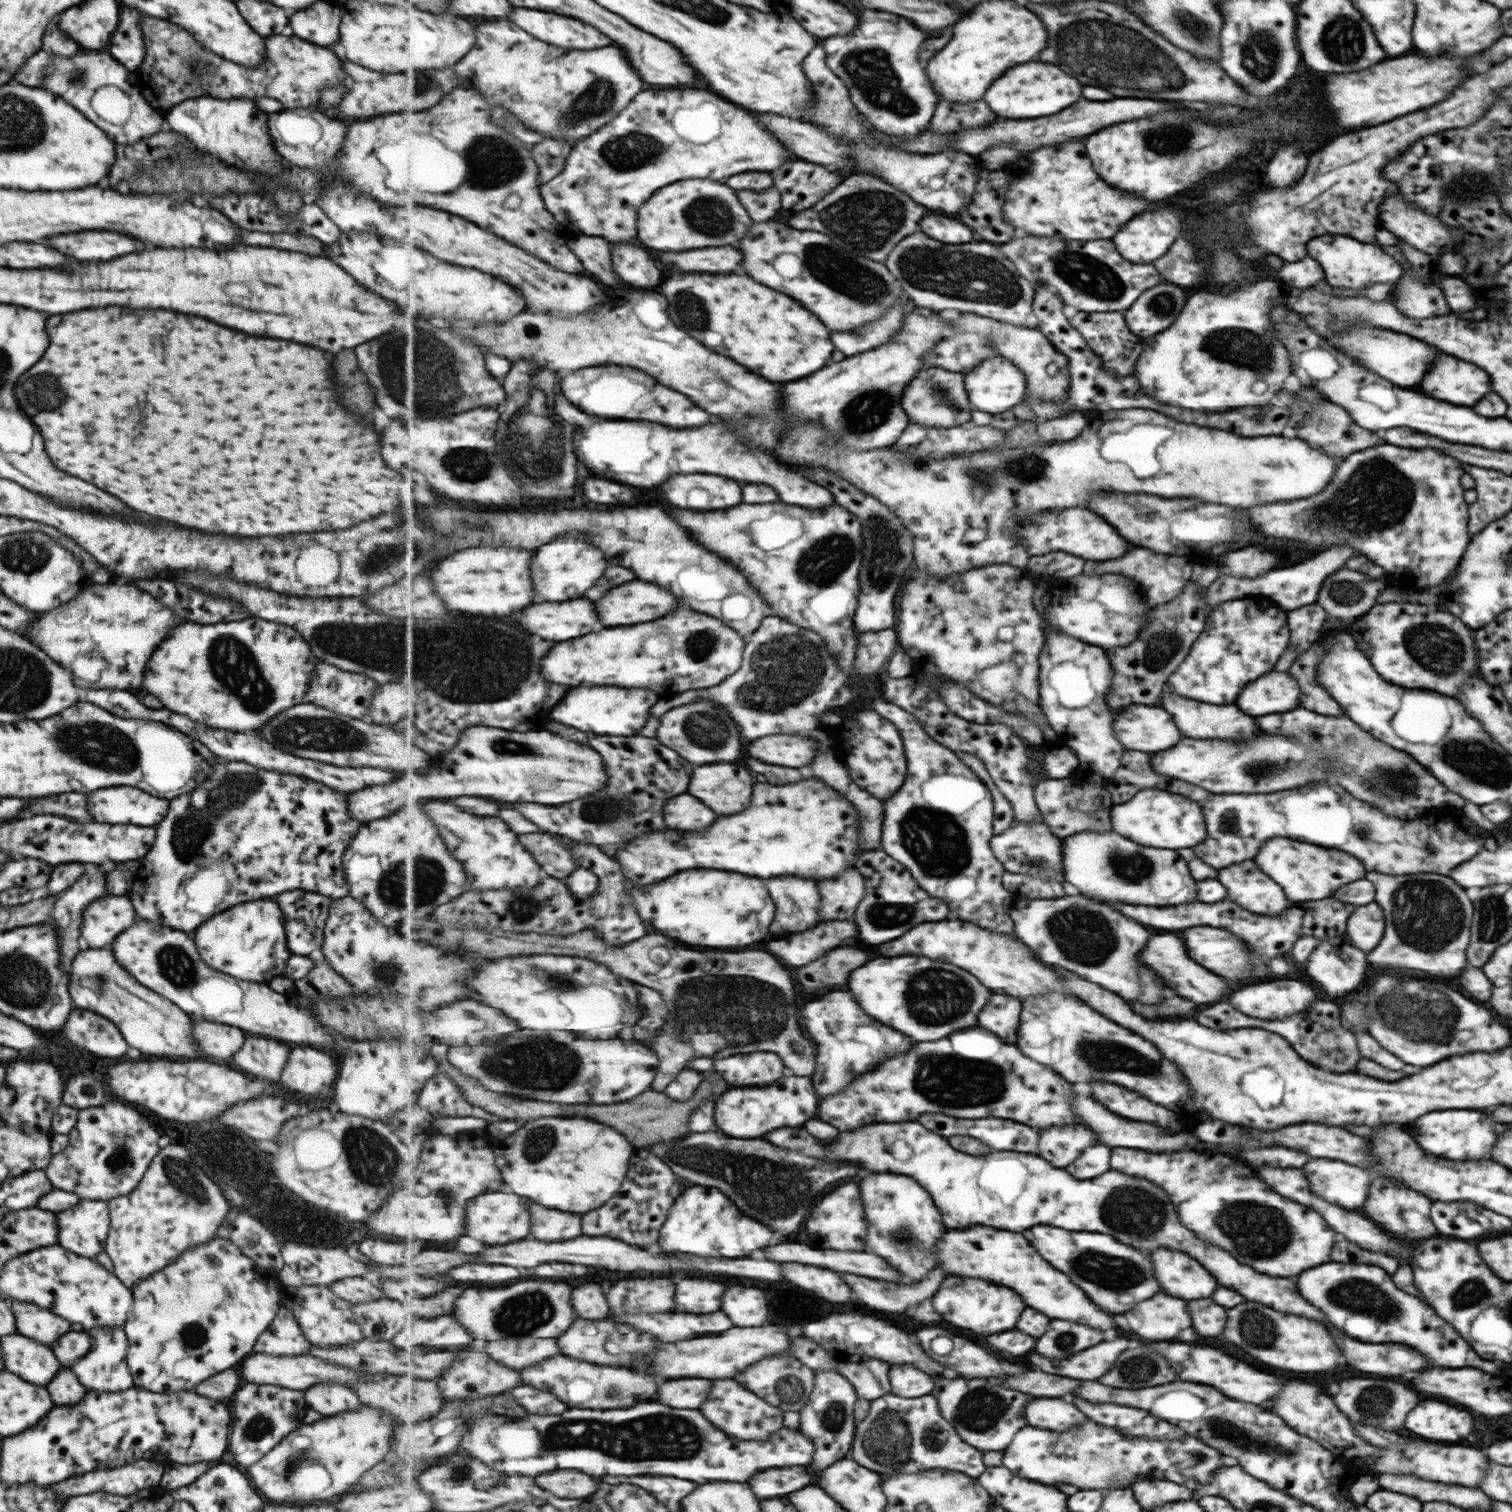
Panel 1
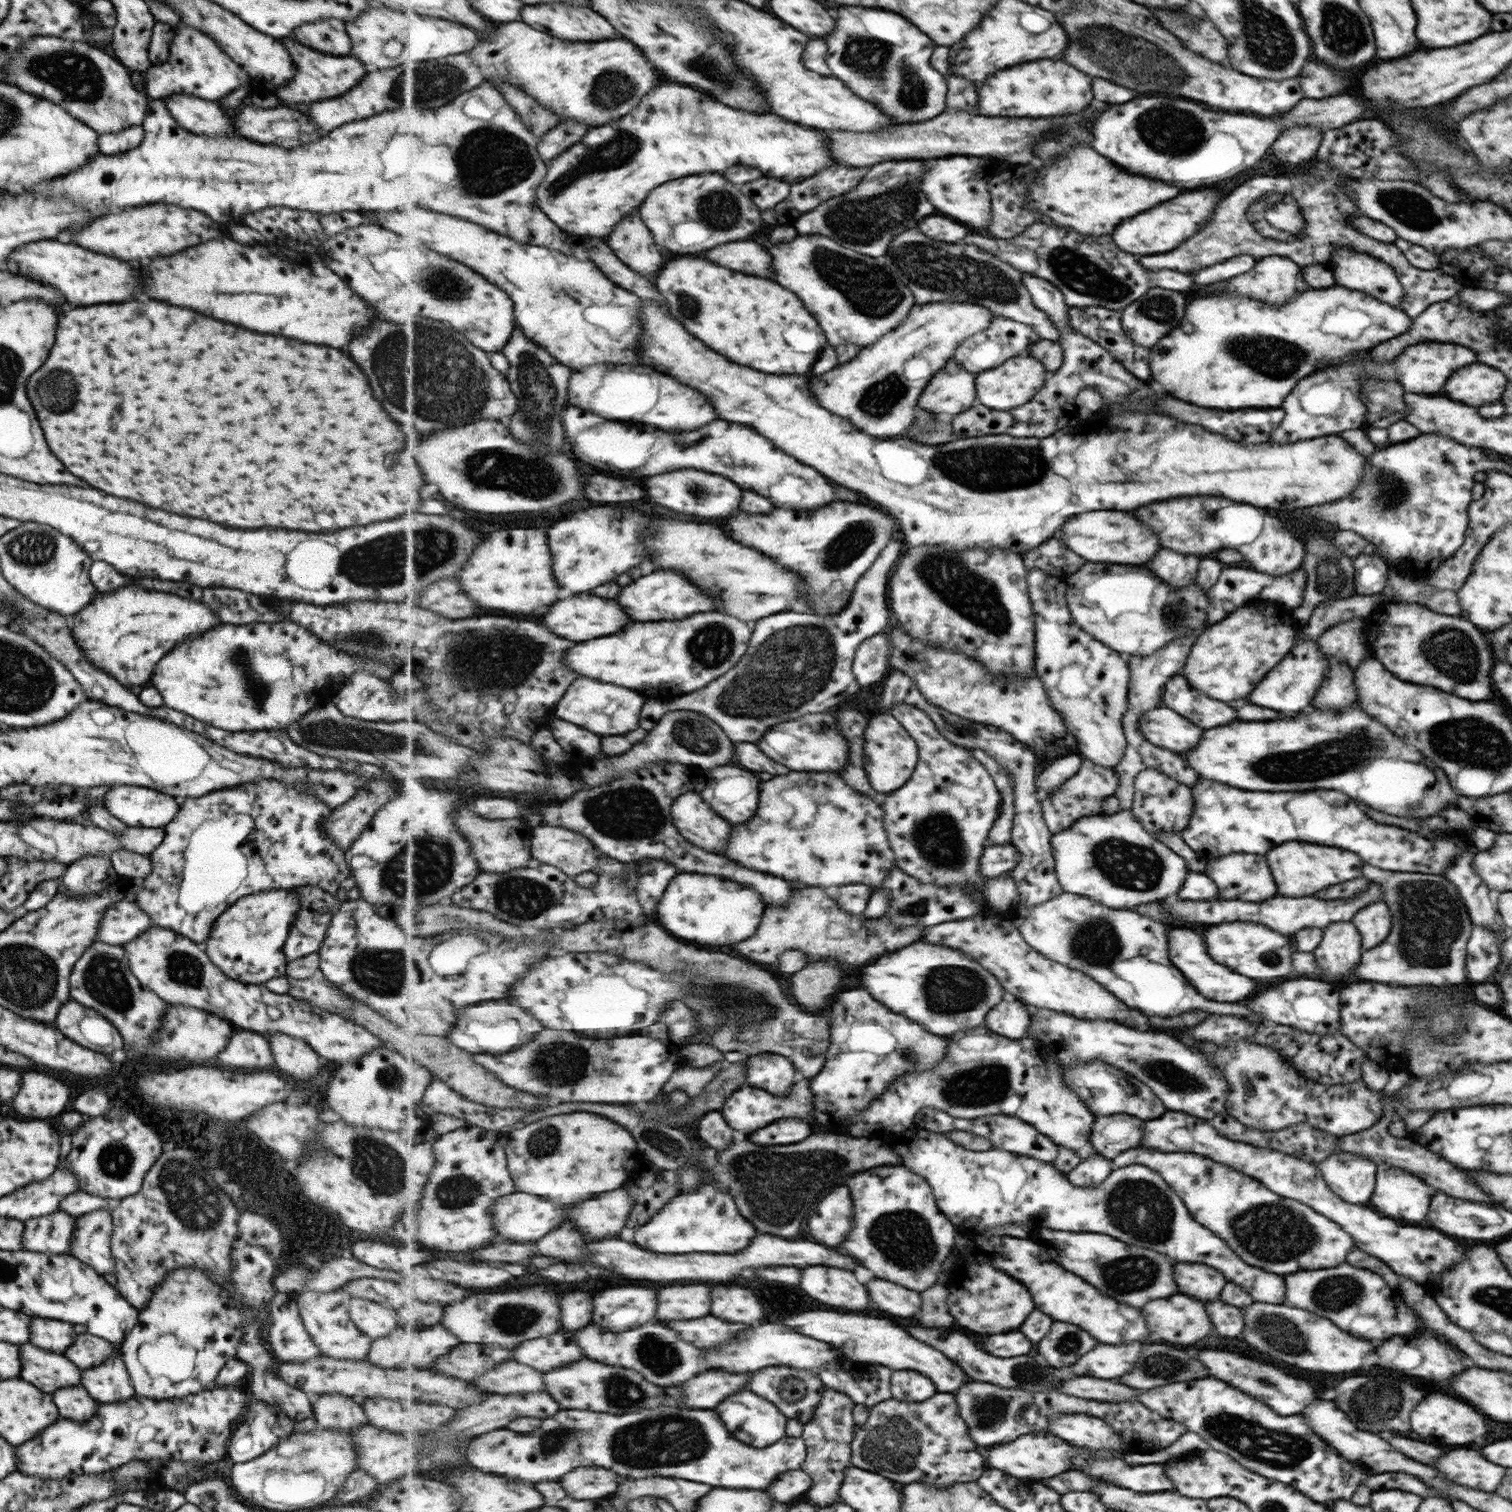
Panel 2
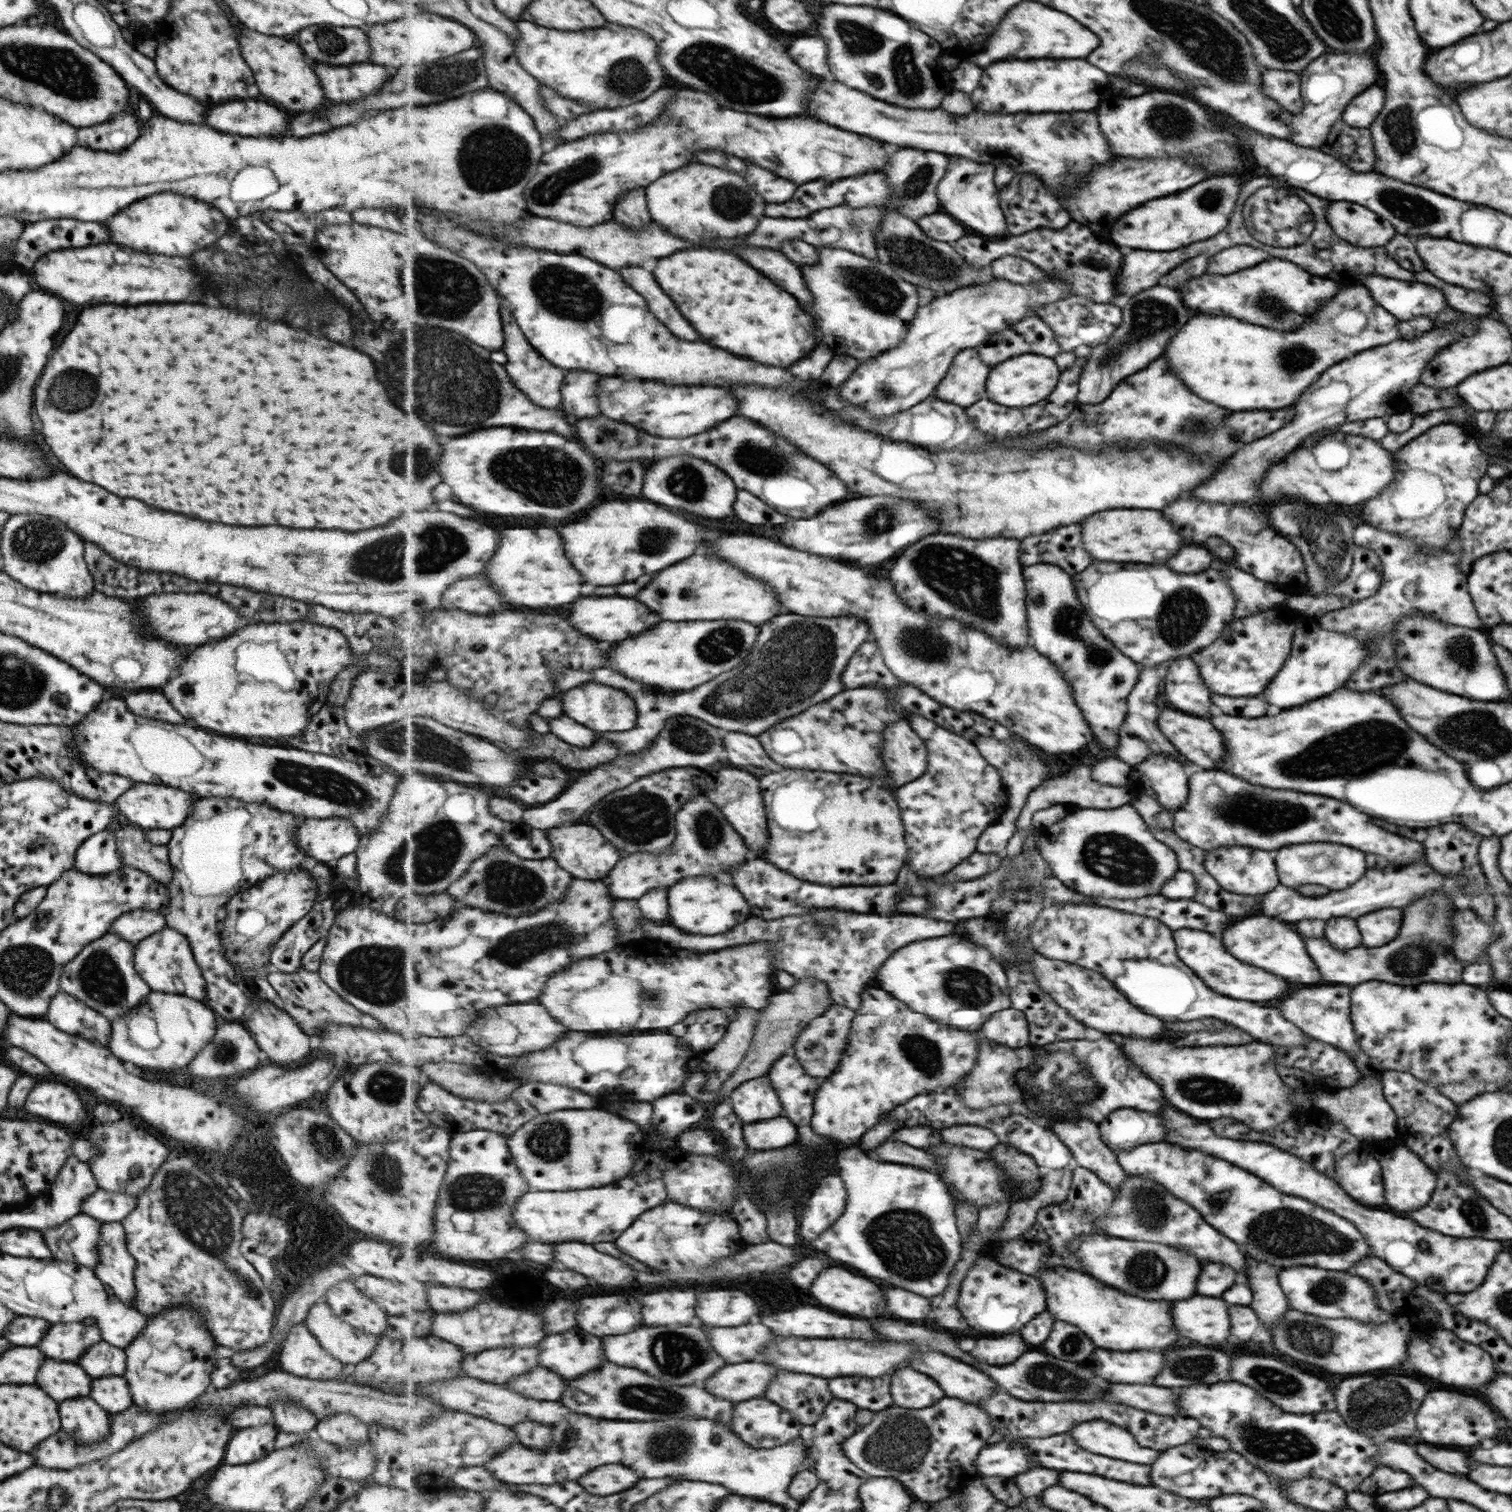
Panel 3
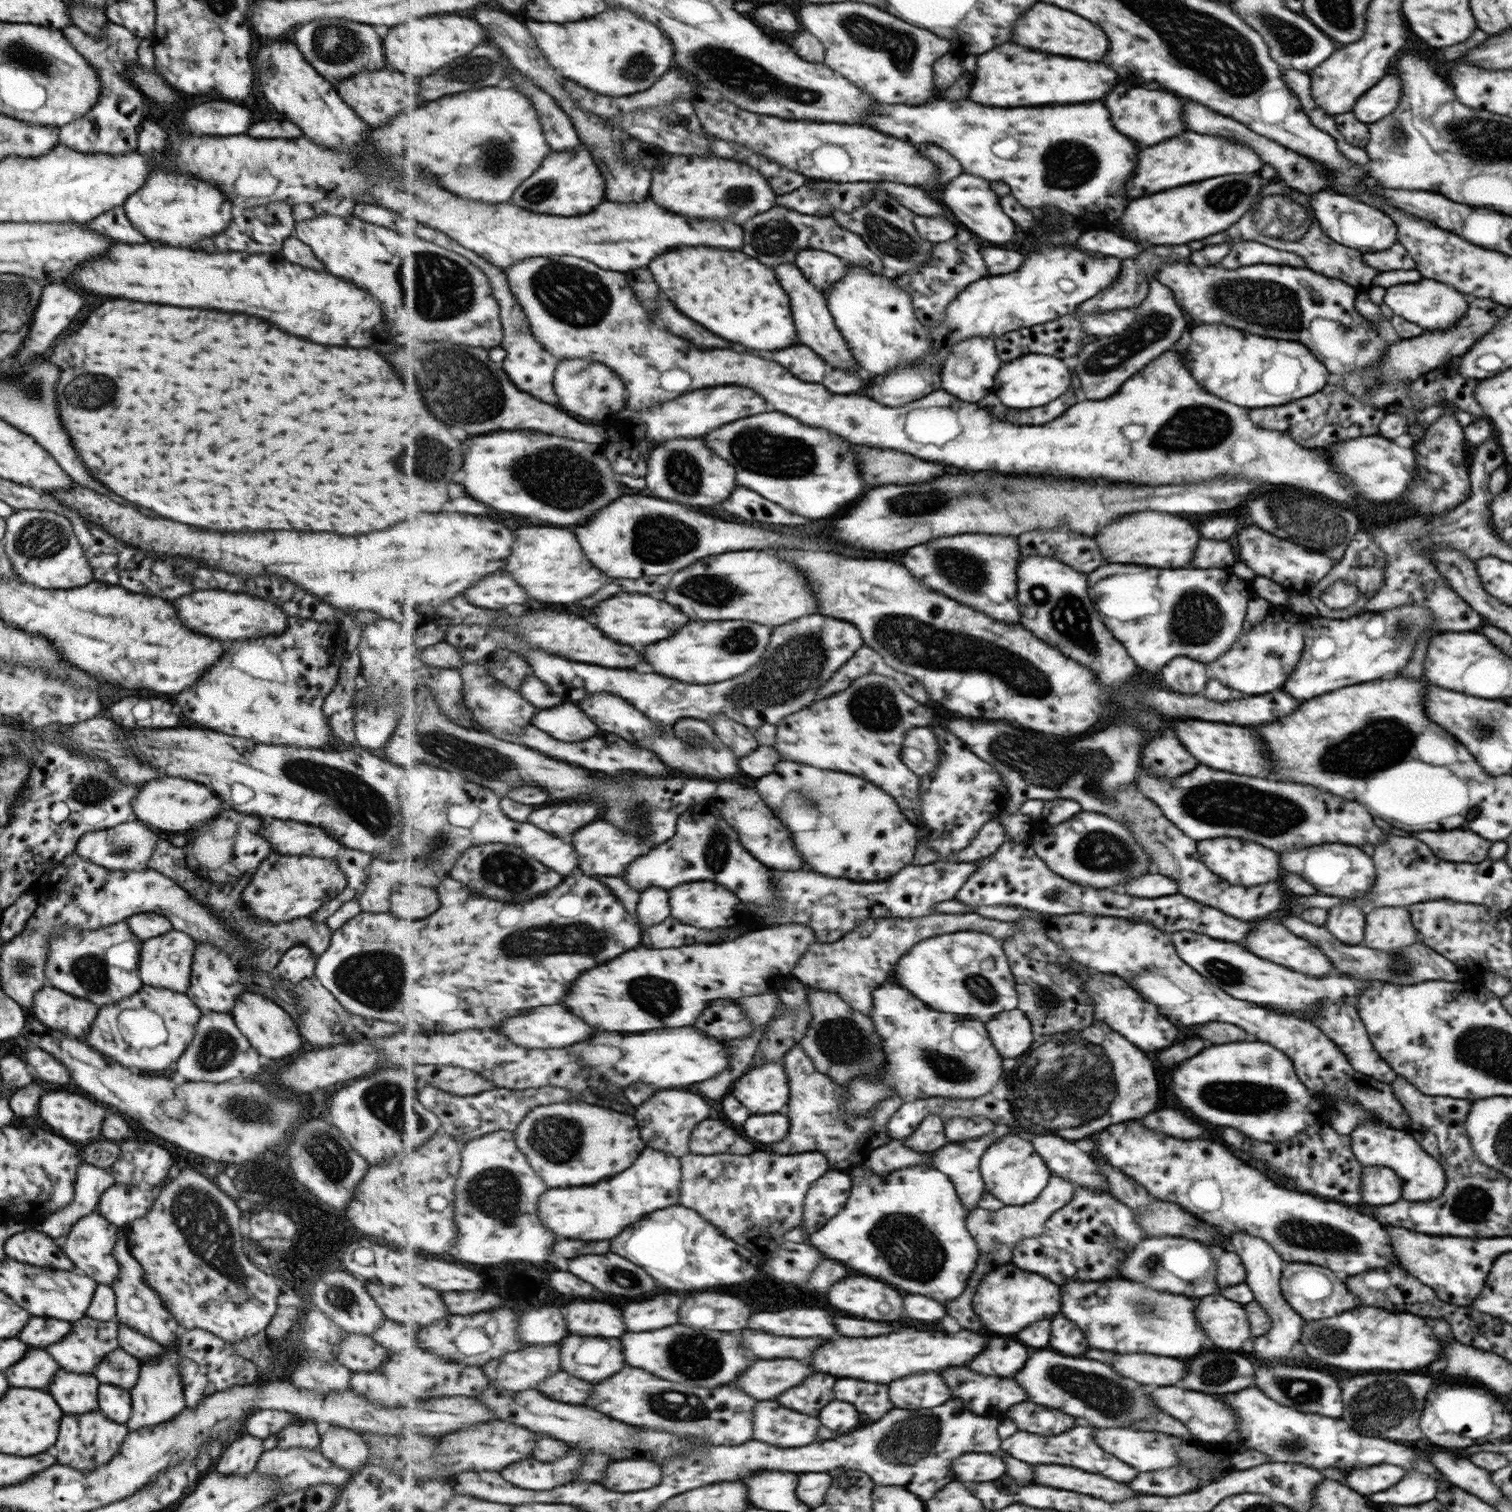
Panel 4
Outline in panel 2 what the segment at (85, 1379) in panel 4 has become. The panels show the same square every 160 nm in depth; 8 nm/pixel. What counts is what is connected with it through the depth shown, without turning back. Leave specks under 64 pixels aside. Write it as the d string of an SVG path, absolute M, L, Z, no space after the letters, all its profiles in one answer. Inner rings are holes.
M29 1342L19 1344L21 1372L19 1378L33 1384L41 1392L53 1392L63 1386L79 1384L79 1370L61 1354L45 1352Z

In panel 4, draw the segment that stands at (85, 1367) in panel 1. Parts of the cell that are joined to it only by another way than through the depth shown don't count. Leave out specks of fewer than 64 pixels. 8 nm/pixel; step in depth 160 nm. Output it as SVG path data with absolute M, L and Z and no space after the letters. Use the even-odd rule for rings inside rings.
M99 1384L97 1388L98 1410L103 1413L109 1420L119 1424L125 1424L129 1418L130 1394L112 1384Z

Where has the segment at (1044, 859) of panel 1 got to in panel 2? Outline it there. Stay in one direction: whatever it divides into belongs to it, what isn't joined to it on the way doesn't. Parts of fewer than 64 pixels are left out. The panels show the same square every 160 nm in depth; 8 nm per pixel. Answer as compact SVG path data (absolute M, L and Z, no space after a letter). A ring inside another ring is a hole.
M1013 842L1004 845L987 845L982 856L982 873L987 878L997 878L1014 870L1022 857Z

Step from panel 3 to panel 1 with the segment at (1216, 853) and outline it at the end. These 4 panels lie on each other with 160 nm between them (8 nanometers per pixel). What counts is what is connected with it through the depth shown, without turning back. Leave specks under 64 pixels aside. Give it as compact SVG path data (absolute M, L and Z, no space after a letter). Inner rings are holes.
M1251 860L1233 864L1237 868L1218 870L1217 880L1229 888L1229 900L1251 913L1263 916L1281 915L1292 903L1281 886L1269 880Z

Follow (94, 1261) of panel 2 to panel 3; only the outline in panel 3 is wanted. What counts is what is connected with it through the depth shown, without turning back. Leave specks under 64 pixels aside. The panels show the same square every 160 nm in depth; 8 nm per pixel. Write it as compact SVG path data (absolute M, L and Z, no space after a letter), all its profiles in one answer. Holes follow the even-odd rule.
M120 1222L101 1223L96 1244L95 1276L113 1291L123 1304L133 1307L133 1270L135 1261L125 1248L125 1237Z

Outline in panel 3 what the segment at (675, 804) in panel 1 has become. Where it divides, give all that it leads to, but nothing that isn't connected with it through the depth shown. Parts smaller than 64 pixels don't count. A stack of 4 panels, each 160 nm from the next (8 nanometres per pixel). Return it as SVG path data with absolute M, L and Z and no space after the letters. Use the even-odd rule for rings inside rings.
M697 796L685 803L676 814L676 842L669 852L655 855L652 852L627 854L616 867L602 880L617 900L638 900L651 889L661 886L669 888L683 878L713 874L721 870L735 868L747 860L749 848L744 838L726 819L723 811L710 801L708 796Z

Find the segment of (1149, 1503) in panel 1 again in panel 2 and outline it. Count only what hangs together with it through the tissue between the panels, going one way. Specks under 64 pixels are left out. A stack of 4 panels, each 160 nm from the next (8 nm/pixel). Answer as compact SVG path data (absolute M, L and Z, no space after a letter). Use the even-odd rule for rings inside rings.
M1089 1460L1085 1468L1081 1468L1083 1474L1109 1480L1121 1488L1129 1488L1133 1492L1161 1492L1161 1490L1173 1490L1171 1480L1167 1480L1163 1474L1163 1468L1159 1464L1143 1464L1143 1466L1125 1466L1121 1460Z

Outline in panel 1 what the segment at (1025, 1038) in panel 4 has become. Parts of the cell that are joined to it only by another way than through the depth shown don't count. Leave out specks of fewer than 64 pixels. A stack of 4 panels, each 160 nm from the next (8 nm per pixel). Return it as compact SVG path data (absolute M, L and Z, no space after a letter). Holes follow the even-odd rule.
M993 992L980 1012L979 1026L1000 1036L1007 1044L1018 1042L1023 1001L1003 992Z

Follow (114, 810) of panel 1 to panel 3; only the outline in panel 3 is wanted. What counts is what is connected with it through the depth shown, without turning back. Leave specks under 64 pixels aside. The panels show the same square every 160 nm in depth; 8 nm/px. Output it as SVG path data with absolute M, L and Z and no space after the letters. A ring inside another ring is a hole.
M135 783L115 800L114 805L121 816L142 829L165 829L170 831L179 826L189 815L195 796L178 788L163 784Z

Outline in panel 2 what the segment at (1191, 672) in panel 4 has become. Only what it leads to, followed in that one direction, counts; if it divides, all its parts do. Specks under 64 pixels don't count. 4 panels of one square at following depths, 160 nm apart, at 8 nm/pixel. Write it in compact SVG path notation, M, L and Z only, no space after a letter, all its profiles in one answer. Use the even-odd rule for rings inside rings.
M1181 674L1172 676L1165 684L1161 706L1181 712L1187 720L1193 720L1201 730L1223 726L1235 720L1233 708L1219 700L1205 698L1187 686L1187 680Z

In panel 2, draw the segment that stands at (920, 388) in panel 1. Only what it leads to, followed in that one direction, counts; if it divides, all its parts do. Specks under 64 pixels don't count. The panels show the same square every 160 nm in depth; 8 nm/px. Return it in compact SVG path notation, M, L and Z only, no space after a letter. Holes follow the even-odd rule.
M955 359L948 360L930 380L920 398L920 408L945 415L950 420L977 403L976 374L959 364Z

